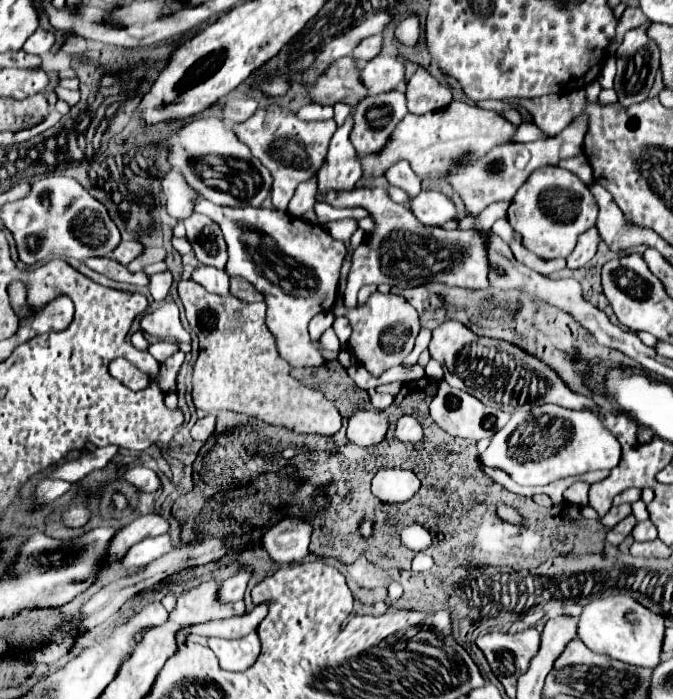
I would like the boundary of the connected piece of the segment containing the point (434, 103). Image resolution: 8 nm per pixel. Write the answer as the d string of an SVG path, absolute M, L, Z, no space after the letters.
M423 67L407 83L407 109L409 113L423 115L429 111L445 109L453 101L453 93L447 85L441 85Z

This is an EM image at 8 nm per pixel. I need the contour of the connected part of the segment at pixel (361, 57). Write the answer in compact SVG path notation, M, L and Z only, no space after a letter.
M373 35L373 37L367 37L363 39L355 49L353 49L353 57L357 61L369 61L373 59L379 51L381 51L381 35Z

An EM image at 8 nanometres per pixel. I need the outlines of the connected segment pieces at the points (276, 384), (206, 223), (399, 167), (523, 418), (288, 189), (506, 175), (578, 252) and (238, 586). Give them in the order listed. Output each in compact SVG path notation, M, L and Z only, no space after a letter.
M191 279L179 281L179 297L185 307L185 315L189 327L199 337L199 359L193 365L193 403L201 411L219 411L231 409L245 413L249 417L257 417L265 423L287 427L295 433L317 433L317 435L333 435L341 429L341 415L333 401L329 401L321 391L303 385L301 381L289 375L291 367L283 361L275 349L275 339L265 325L265 303L243 303L233 297L233 309L225 307L225 299L205 291L199 283Z
M191 213L189 219L185 219L183 223L197 259L203 265L223 269L227 263L227 247L217 223L213 223L213 219L201 213Z
M399 161L397 165L393 165L387 173L385 173L387 181L403 191L409 193L409 197L417 197L419 191L421 191L421 179L411 171L409 163L407 161Z
M549 403L547 407L515 413L509 423L493 435L491 445L481 455L481 461L487 467L505 471L519 485L547 485L569 475L613 469L619 459L619 441L601 425L593 411L571 411Z
M267 107L267 109L257 109L257 113L251 119L235 125L233 131L251 149L251 153L271 171L273 205L275 205L275 209L285 211L289 205L289 199L295 193L295 187L301 181L309 179L323 165L323 159L325 159L325 153L329 147L329 139L333 137L333 131L337 131L337 125L333 119L301 121L289 109Z
M579 117L565 131L561 131L559 135L555 135L555 137L551 137L547 141L509 143L509 145L495 147L483 159L471 163L471 165L459 167L457 171L451 171L447 181L461 195L469 215L477 215L481 209L485 209L487 205L491 205L495 201L513 199L515 191L525 183L525 179L535 169L545 167L545 165L557 165L561 159L581 155L583 153L583 135L585 135L585 131L587 131L587 119Z
M591 227L585 233L581 233L579 241L577 241L577 247L567 257L567 267L569 269L577 269L577 267L583 267L585 263L589 263L593 259L595 251L597 251L597 243L599 243L597 227Z
M243 567L243 571L239 571L235 577L229 577L217 593L217 603L229 603L229 601L239 601L243 599L247 581L251 575L251 567Z

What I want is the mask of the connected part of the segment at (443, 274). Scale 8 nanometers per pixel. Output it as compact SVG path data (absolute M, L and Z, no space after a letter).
M359 187L345 193L329 193L317 195L317 201L325 201L333 207L365 207L377 223L377 231L369 235L371 241L363 241L357 251L353 253L353 267L347 279L347 289L343 293L343 303L347 309L357 305L357 291L367 283L387 283L387 285L401 285L401 287L417 287L421 283L439 281L445 285L467 287L467 289L485 289L491 287L489 283L489 255L485 255L485 237L473 229L469 231L447 231L441 227L441 233L433 227L417 223L413 211L405 209L405 205L397 205L389 199L385 189L379 187Z

